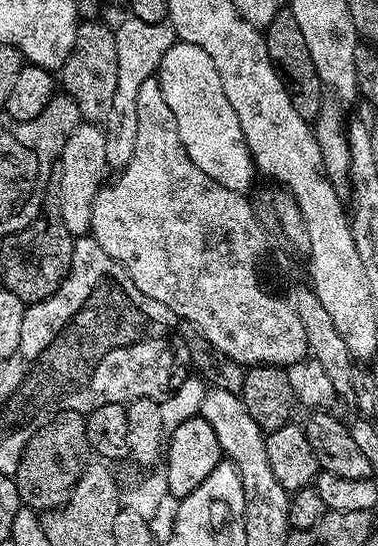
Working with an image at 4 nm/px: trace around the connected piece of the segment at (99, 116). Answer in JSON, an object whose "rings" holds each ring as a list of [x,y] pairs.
{"rings":[[[79,21],[72,52],[60,71],[60,86],[80,108],[85,121],[104,124],[112,114],[112,96],[116,96],[116,36],[111,27],[98,21]]]}

